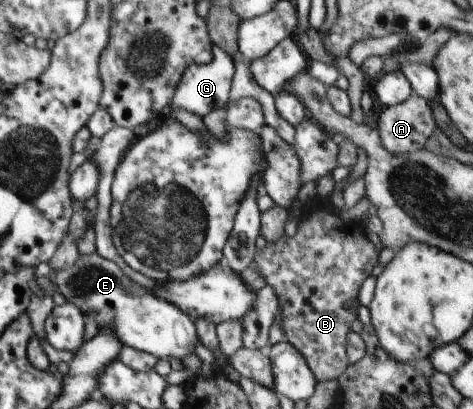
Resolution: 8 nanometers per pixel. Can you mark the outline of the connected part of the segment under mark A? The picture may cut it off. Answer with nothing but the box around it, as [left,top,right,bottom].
[377,91,436,155]

